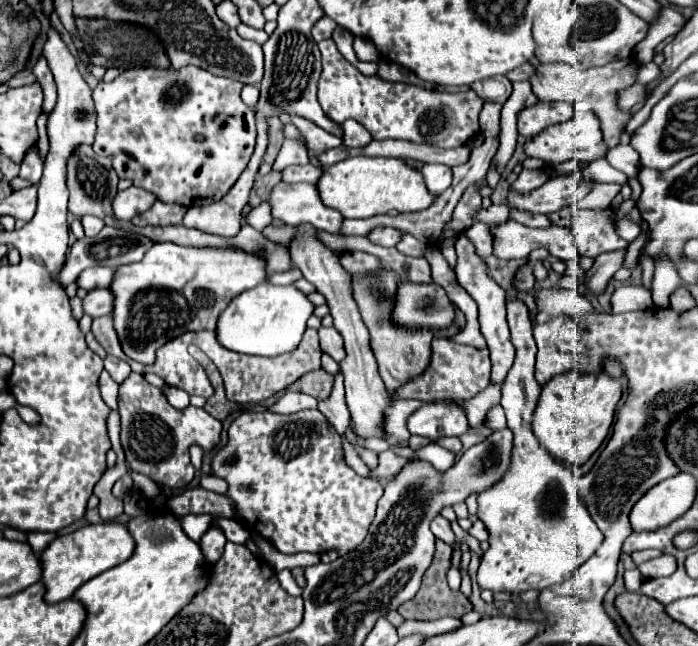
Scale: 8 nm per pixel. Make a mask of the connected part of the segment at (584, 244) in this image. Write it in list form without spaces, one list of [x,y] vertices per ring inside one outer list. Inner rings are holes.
[[[590,210],[590,212],[584,212],[582,218],[584,220],[580,220],[580,224],[574,230],[576,248],[582,256],[592,254],[592,258],[596,258],[598,254],[604,254],[604,252],[628,248],[628,244],[620,240],[620,236],[616,236],[610,214],[600,210]]]

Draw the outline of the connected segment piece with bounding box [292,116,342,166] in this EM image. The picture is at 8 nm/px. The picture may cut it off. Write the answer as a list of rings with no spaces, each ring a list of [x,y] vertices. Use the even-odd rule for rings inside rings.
[[[292,116],[292,124],[296,124],[300,128],[300,132],[304,134],[306,138],[306,144],[308,144],[308,150],[310,150],[310,162],[320,166],[320,162],[316,160],[316,154],[328,150],[328,148],[336,148],[342,144],[342,140],[322,128],[318,128],[314,122],[302,118],[302,116]]]

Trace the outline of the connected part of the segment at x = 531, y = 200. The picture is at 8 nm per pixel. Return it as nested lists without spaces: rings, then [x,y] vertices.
[[[566,174],[566,176],[550,178],[544,186],[526,194],[510,190],[506,200],[508,200],[508,206],[516,210],[524,210],[532,214],[552,214],[564,206],[576,204],[580,198],[588,194],[588,190],[590,190],[590,182],[584,182],[578,186],[574,178]]]

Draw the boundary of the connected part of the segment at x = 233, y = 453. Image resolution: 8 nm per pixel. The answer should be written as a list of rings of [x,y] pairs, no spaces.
[[[302,410],[294,414],[276,414],[276,412],[246,412],[238,416],[228,430],[228,444],[214,452],[212,470],[216,476],[228,482],[228,494],[220,496],[200,486],[188,486],[184,492],[172,496],[166,504],[176,516],[186,514],[212,514],[232,518],[234,506],[240,512],[240,518],[250,530],[270,538],[276,548],[284,554],[296,552],[328,552],[336,550],[340,556],[356,550],[374,520],[376,504],[384,492],[378,480],[368,480],[358,476],[344,460],[342,438],[328,424],[326,416],[320,410]]]

